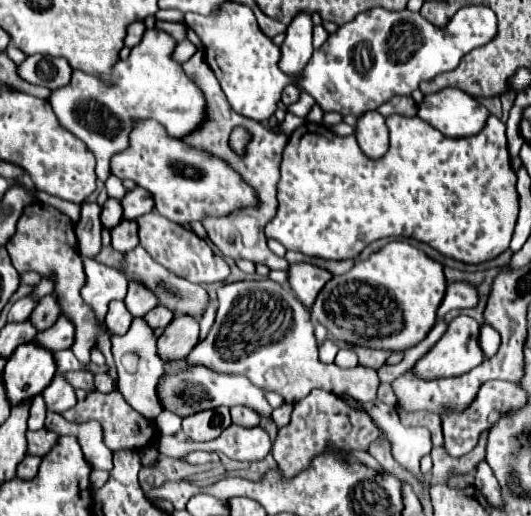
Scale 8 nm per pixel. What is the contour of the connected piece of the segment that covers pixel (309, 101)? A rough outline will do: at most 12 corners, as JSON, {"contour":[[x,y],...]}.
{"contour":[[298,83],[300,99],[288,107],[296,117],[306,117],[314,105],[314,97],[306,93]]}

